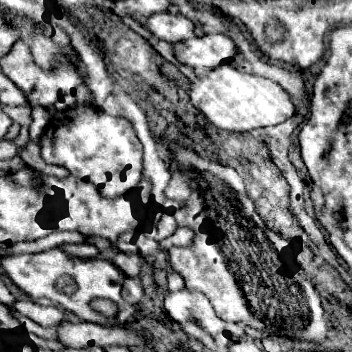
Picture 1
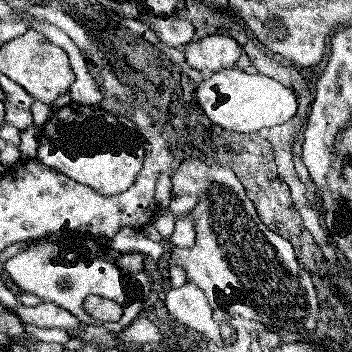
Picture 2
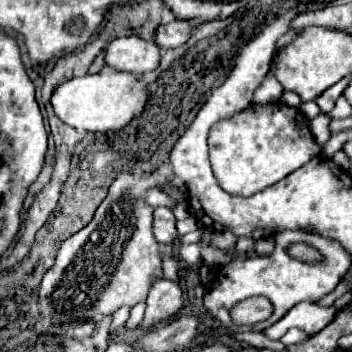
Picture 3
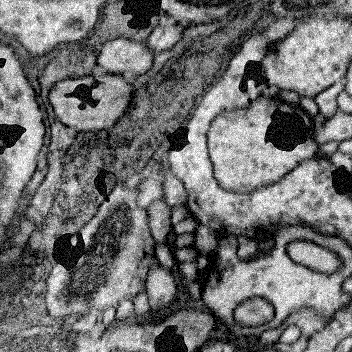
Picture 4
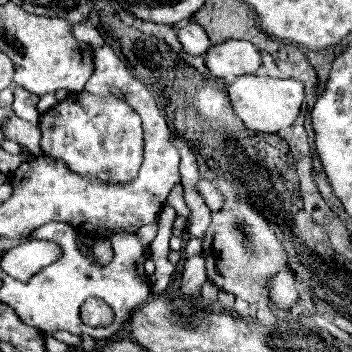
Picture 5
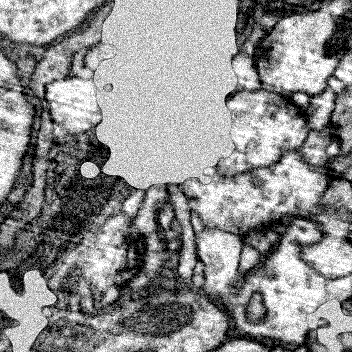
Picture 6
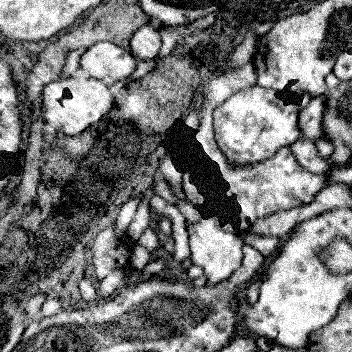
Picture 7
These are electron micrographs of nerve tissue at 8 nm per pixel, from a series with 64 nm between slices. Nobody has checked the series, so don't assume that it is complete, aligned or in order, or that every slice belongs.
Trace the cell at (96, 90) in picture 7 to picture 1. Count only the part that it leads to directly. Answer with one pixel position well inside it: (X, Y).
(235, 102)

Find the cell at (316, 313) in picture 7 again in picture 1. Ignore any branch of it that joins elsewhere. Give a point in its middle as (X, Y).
(72, 283)

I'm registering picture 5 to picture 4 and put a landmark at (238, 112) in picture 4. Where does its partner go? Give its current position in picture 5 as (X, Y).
(113, 112)

